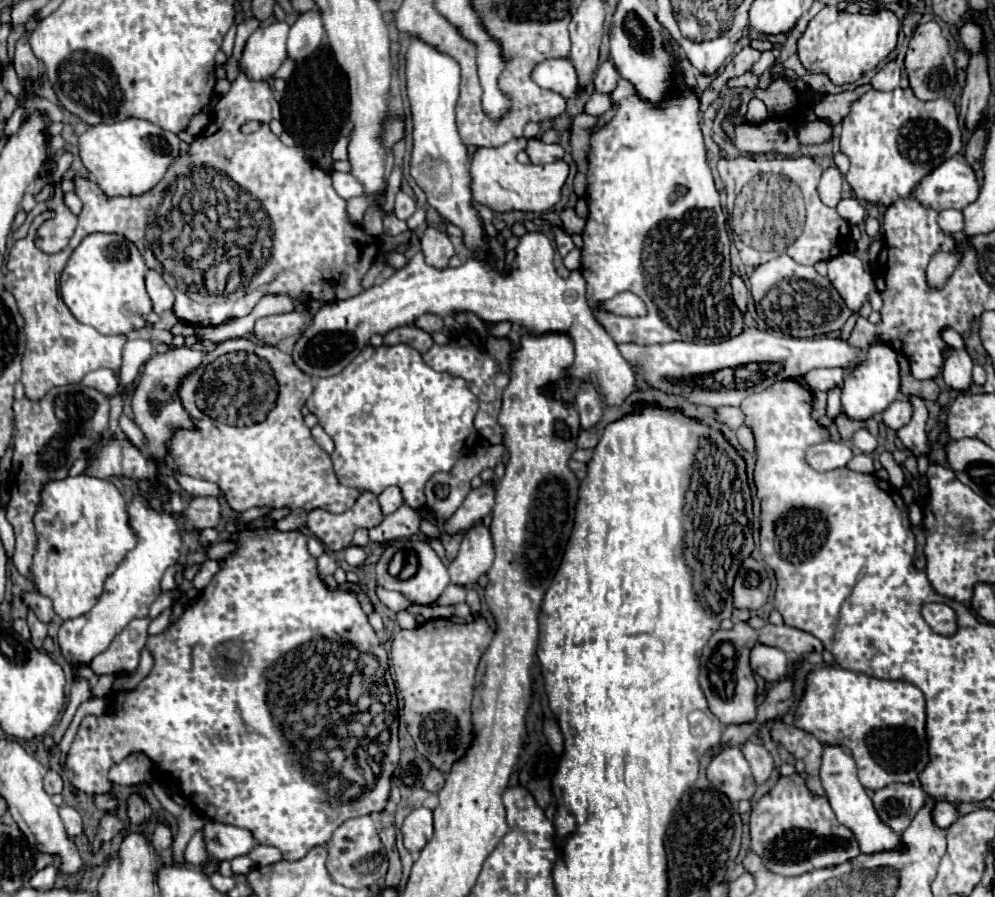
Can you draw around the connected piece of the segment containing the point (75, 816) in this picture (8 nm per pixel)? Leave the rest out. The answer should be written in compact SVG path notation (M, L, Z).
M60 806L60 818L64 822L68 836L80 836L82 834L82 816L78 814L78 810L74 810L70 806Z

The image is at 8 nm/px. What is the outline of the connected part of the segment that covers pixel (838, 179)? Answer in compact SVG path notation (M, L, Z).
M836 166L824 168L822 180L820 180L820 186L818 186L820 200L822 200L826 206L832 206L832 208L834 208L834 206L838 204L838 200L842 198L840 188L842 188L842 172L840 172Z

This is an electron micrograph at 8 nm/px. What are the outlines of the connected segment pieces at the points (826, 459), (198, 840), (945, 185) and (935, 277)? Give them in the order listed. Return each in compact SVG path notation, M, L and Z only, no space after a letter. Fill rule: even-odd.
M826 440L826 442L820 442L820 444L814 444L806 450L806 456L804 460L818 472L826 472L826 470L834 470L834 468L844 468L850 458L852 458L852 450L842 444L842 442L832 442L832 440Z
M198 832L190 842L188 842L188 848L184 852L186 856L186 862L190 866L202 866L206 862L206 846L204 846L204 838L202 838L202 832Z
M950 158L938 164L934 172L926 174L918 188L914 188L912 196L926 208L934 208L936 212L946 208L964 210L978 198L978 182L976 174L962 158Z
M960 246L956 252L938 252L930 260L928 270L926 270L926 278L932 288L942 288L946 284L946 280L952 276L952 272L958 266L962 250L964 250L964 246Z

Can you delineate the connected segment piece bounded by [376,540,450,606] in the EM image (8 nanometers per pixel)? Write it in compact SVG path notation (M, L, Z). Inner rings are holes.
M410 540L392 542L392 546L382 554L380 562L376 564L376 576L378 576L378 586L382 586L382 588L386 588L386 590L396 590L396 592L404 594L408 600L412 600L412 602L416 602L416 604L422 604L422 606L434 602L434 600L444 592L444 588L450 584L450 576L448 576L446 566L444 566L442 560L438 558L438 554L430 548L430 544L428 544L428 542L422 542L422 540L416 540L416 542L410 542ZM402 548L412 550L412 552L416 554L416 558L418 558L418 572L416 572L412 578L408 578L408 580L398 580L398 578L394 578L394 576L388 574L388 562L392 560L392 554L398 552L398 550L402 550Z

